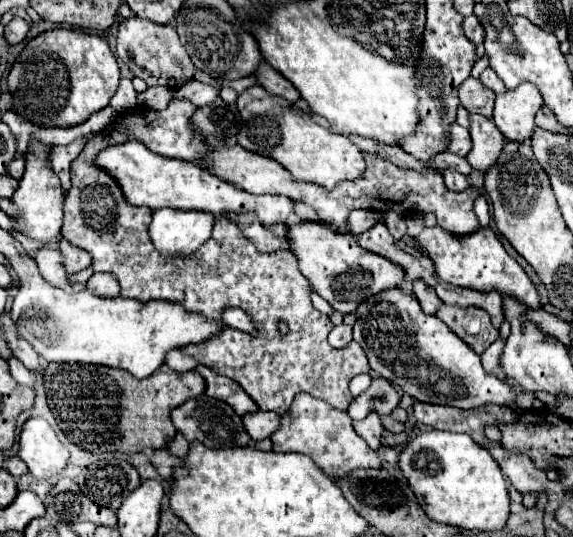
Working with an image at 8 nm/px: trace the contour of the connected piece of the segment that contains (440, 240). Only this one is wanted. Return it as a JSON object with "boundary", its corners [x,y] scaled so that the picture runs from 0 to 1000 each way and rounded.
{"boundary":[[[742,423],[728,441],[738,467],[752,479],[763,512],[791,531],[829,538],[829,542],[867,542],[878,553],[895,553],[902,561],[913,561],[923,575],[948,575],[944,553],[923,512],[909,501],[909,493],[885,475],[874,449],[864,441],[864,434],[853,423],[836,423],[832,434],[822,434],[818,441],[794,441],[759,423]]]}

